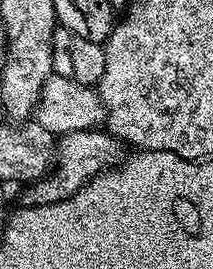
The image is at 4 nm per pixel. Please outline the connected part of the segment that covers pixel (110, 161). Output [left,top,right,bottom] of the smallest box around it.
[19,128,125,207]

